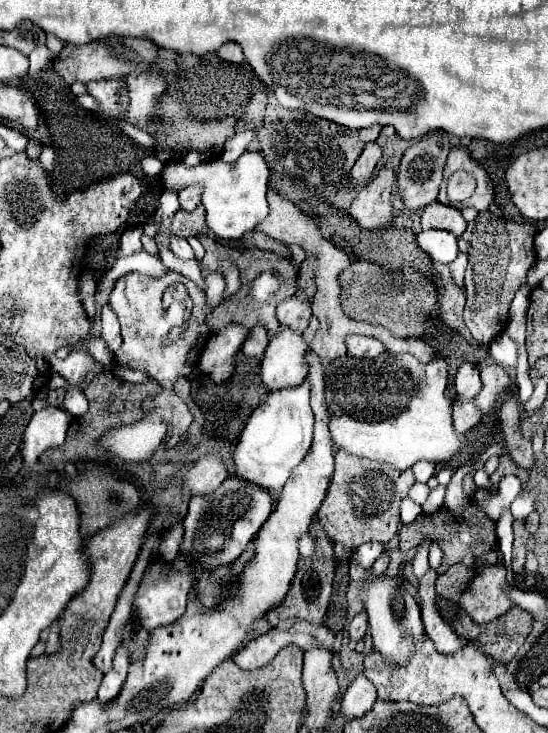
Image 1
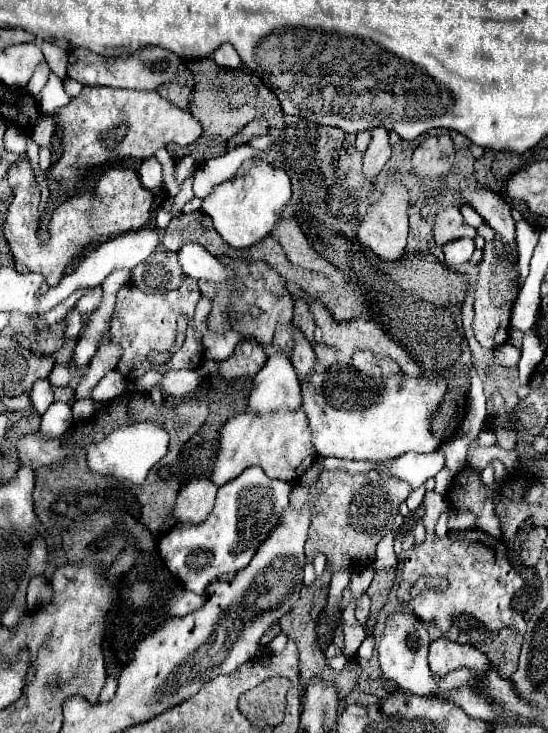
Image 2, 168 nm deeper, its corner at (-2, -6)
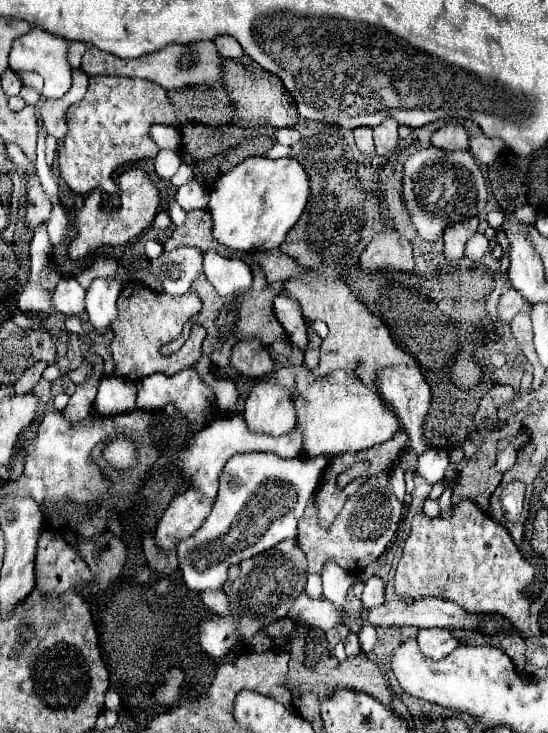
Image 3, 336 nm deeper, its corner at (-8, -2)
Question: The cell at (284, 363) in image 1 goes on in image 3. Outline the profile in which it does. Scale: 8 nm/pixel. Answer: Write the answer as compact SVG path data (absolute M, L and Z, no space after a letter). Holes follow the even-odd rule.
M260 379L246 399L244 419L252 431L284 435L296 427L296 409L292 393L274 381Z

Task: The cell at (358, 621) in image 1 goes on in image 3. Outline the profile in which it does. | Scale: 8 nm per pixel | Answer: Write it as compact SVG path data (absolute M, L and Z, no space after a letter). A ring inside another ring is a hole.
M372 577L366 587L364 587L364 593L360 597L364 609L372 609L372 607L378 607L384 603L384 581L380 577Z

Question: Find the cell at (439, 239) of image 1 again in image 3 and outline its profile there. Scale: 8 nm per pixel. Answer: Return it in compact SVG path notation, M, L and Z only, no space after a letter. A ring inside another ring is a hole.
M474 233L464 247L464 255L472 261L478 261L488 251L488 239L482 233Z

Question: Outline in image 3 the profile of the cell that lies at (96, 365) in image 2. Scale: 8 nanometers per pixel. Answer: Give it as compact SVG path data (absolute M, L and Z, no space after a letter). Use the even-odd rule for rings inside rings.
M98 363L90 377L76 387L76 391L70 395L70 401L66 405L66 409L62 411L70 421L82 421L84 417L90 415L90 409L92 409L92 403L96 399L96 393L98 393L98 383L102 379L102 363Z

